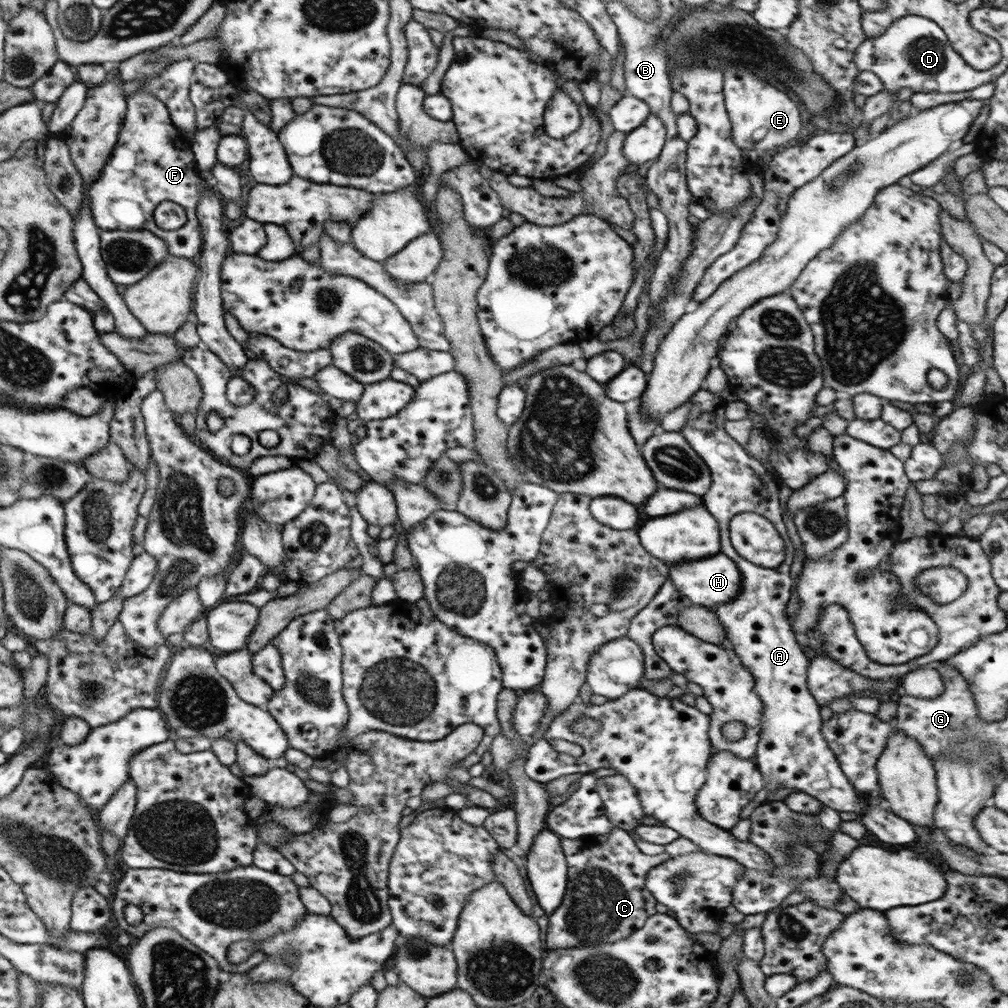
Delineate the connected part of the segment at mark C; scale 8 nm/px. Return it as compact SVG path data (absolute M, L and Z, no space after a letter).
M618 827L613 828L608 835L598 835L585 841L561 838L561 848L568 866L568 886L560 908L548 918L546 947L549 950L560 948L576 948L577 946L598 946L618 942L621 938L628 938L634 930L638 930L650 916L657 914L657 901L646 888L647 875L654 866L667 862L669 858L686 856L703 852L692 840L679 837L671 845L664 846L664 852L658 856L646 856L636 846L634 839L627 831Z

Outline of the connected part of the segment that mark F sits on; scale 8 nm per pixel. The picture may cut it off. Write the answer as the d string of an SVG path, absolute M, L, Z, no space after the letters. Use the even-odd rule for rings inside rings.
M139 88L126 97L127 113L117 143L100 178L87 190L94 222L102 231L150 230L159 235L174 257L194 258L203 248L198 206L203 194L216 190L198 177L194 146L172 122L168 107L156 96ZM164 201L184 207L188 220L178 230L164 230L153 220L155 208Z

